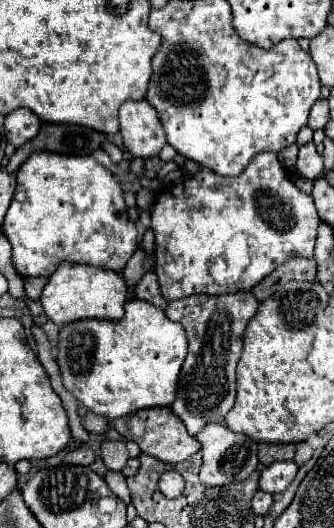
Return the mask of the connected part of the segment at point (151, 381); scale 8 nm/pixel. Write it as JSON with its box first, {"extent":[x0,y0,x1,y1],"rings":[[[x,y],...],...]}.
{"extent":[56,298,188,420],"rings":[[[132,298],[124,304],[124,318],[114,322],[114,320],[100,320],[100,318],[84,318],[84,320],[74,320],[70,324],[64,324],[60,328],[60,334],[58,334],[58,346],[56,346],[56,362],[58,362],[58,368],[60,368],[60,374],[62,374],[62,382],[64,382],[64,388],[68,392],[72,392],[76,396],[76,400],[90,412],[106,418],[106,420],[114,420],[114,418],[120,418],[120,416],[126,416],[126,414],[132,414],[136,410],[142,410],[142,408],[154,408],[154,406],[170,406],[172,400],[176,398],[176,386],[178,386],[178,376],[180,376],[180,370],[182,370],[182,364],[184,364],[184,358],[188,354],[188,338],[186,338],[186,332],[182,328],[182,324],[176,324],[172,320],[168,320],[166,312],[162,308],[156,308],[144,300],[138,300],[138,298]]]}

